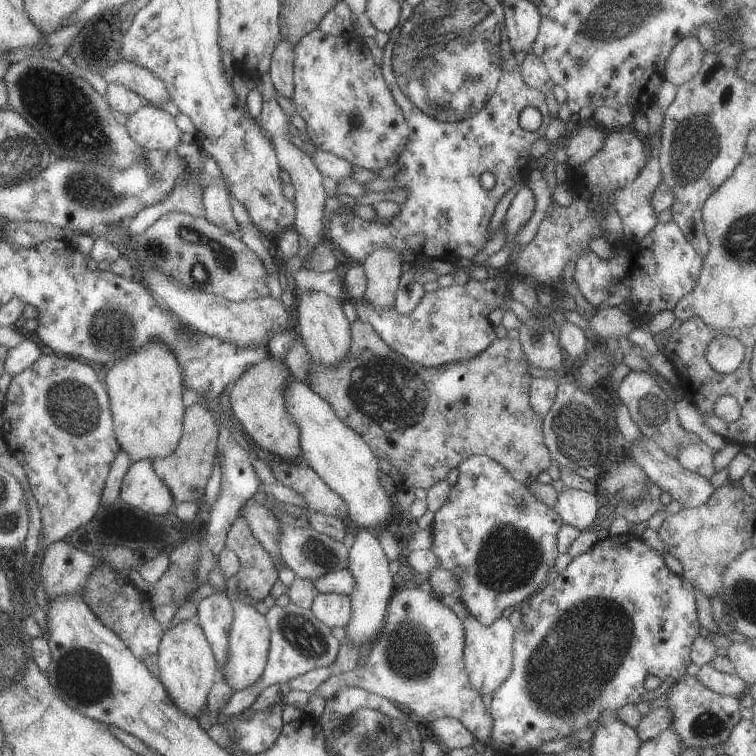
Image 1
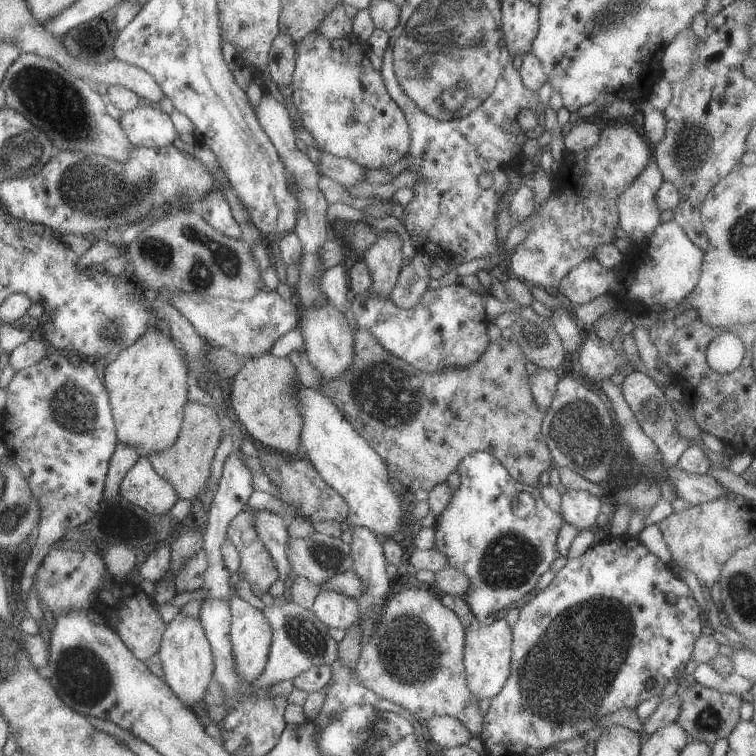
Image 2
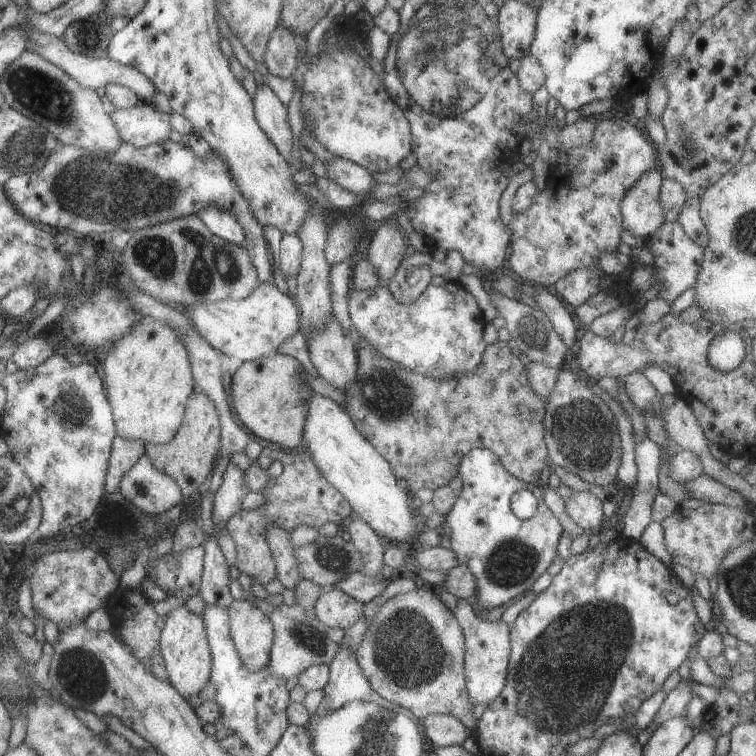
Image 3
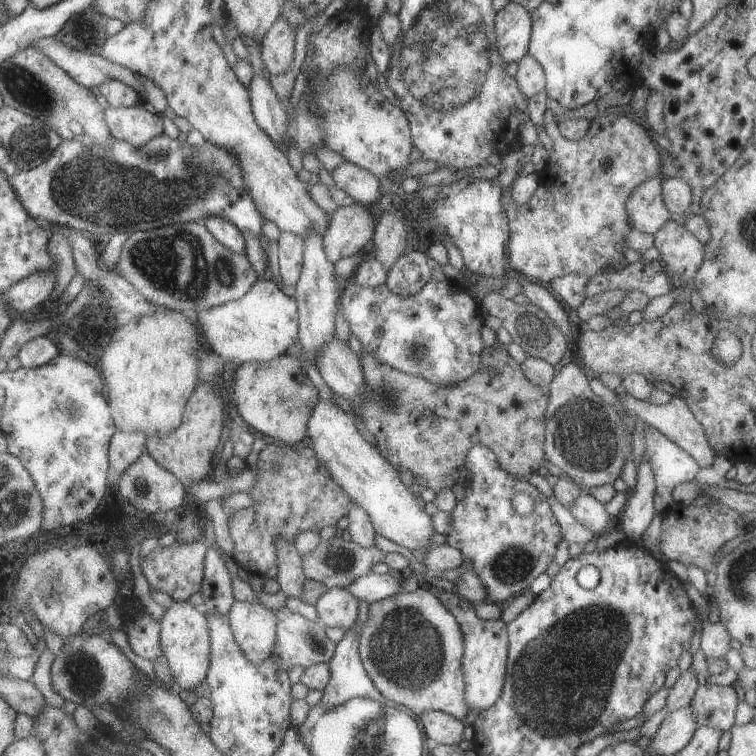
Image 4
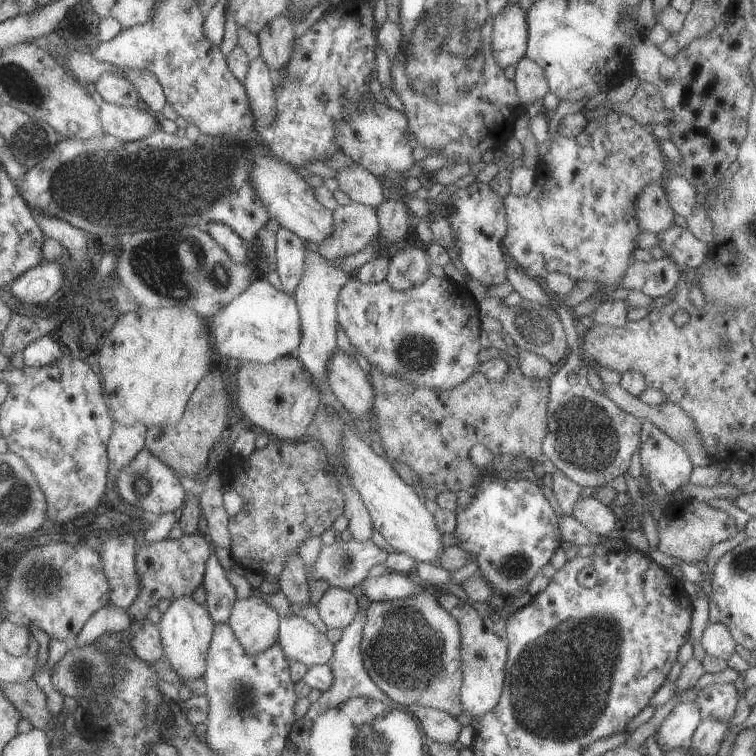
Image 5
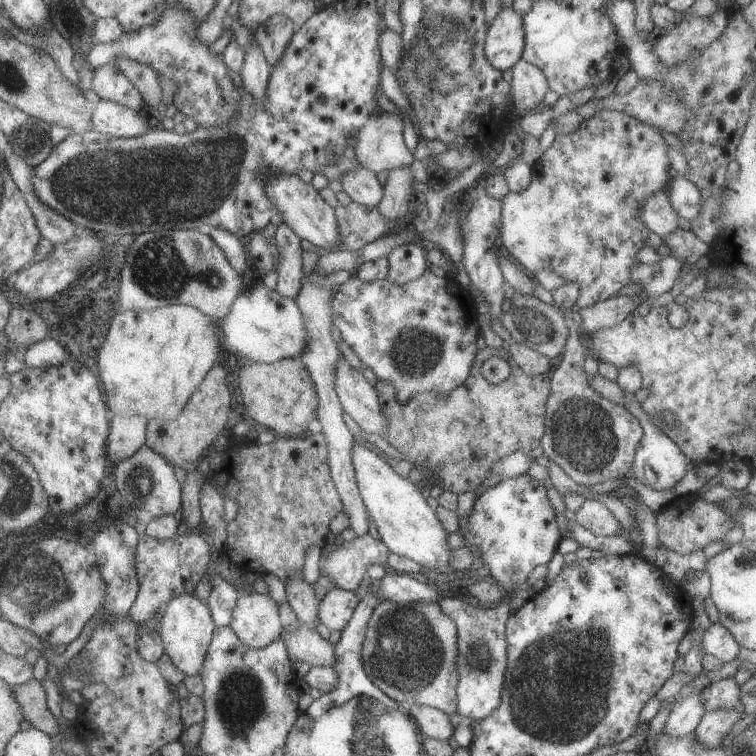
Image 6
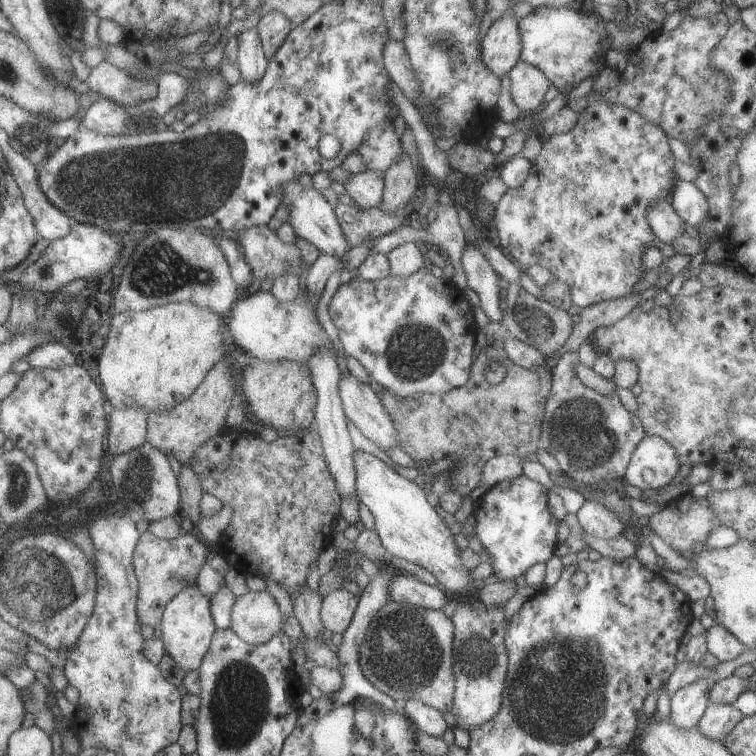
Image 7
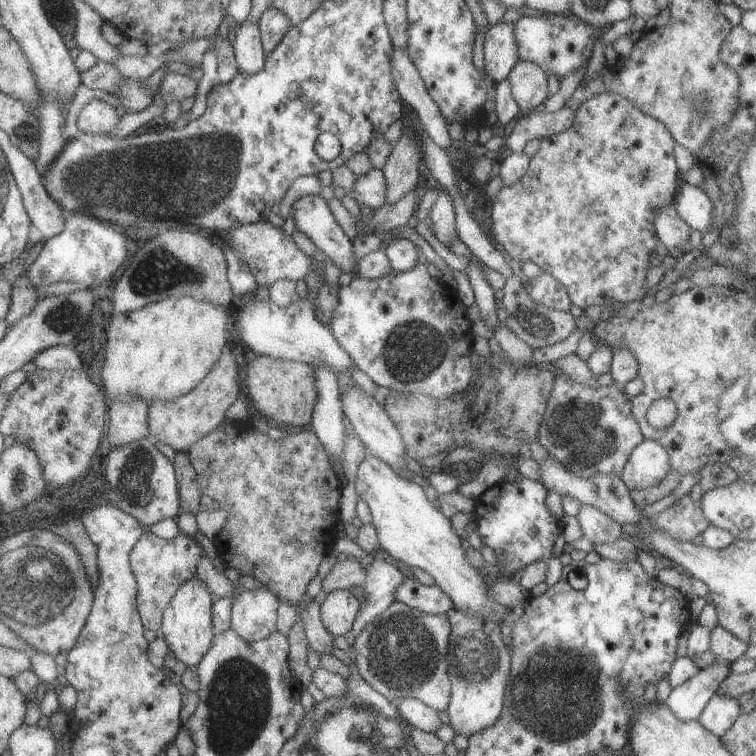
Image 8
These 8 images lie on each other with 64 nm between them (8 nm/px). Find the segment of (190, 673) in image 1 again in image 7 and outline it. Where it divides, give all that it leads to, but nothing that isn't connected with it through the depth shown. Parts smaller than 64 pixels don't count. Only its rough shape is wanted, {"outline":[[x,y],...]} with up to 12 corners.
{"outline":[[196,585],[165,606],[165,652],[198,671],[217,629]]}

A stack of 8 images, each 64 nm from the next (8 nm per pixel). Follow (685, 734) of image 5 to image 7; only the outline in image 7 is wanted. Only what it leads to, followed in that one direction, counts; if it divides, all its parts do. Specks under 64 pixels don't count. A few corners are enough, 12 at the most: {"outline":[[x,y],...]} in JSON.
{"outline":[[700,678],[671,696],[669,720],[698,726],[709,705],[712,679]]}

